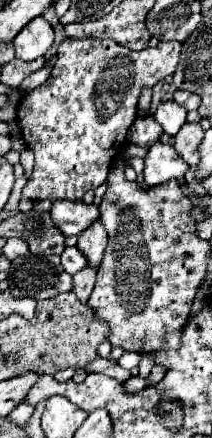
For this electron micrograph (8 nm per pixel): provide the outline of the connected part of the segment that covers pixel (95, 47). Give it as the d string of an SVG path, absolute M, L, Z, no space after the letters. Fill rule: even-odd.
M62 40L58 46L58 62L50 78L24 94L18 104L18 126L26 146L34 152L34 172L22 194L30 200L82 200L88 190L96 190L108 176L114 156L126 146L126 136L136 120L136 104L142 88L152 88L176 70L180 58L180 42L160 42L156 48L128 50L114 40Z

